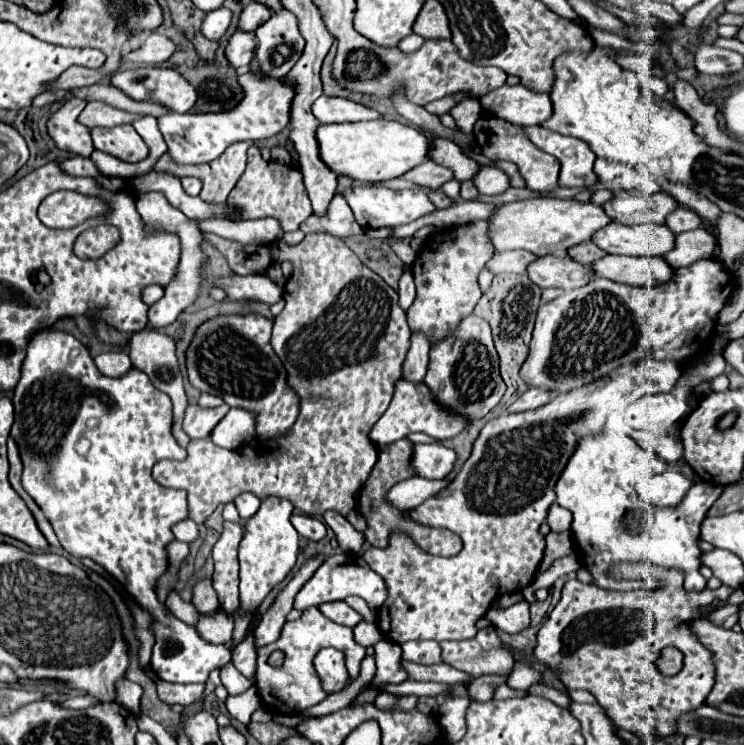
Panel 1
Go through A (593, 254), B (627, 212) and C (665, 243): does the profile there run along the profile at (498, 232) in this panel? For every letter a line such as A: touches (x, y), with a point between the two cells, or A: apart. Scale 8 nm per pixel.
A: touches (578, 244)
B: touches (606, 213)
C: touches (600, 228)

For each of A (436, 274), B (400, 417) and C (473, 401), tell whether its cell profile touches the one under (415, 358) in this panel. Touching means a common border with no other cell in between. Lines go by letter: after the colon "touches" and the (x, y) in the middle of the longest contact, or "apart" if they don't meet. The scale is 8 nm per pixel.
A: touches (423, 333)
B: touches (412, 379)
C: touches (427, 361)

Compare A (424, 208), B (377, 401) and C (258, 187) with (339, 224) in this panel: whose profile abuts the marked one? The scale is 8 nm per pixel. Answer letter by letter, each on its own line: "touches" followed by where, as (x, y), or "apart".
A: touches (352, 211)
B: touches (324, 233)
C: touches (305, 219)

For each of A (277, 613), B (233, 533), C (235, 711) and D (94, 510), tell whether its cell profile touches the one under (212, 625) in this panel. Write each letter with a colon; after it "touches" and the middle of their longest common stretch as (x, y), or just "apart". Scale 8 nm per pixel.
A: apart
B: touches (225, 611)
C: apart
D: touches (207, 640)

